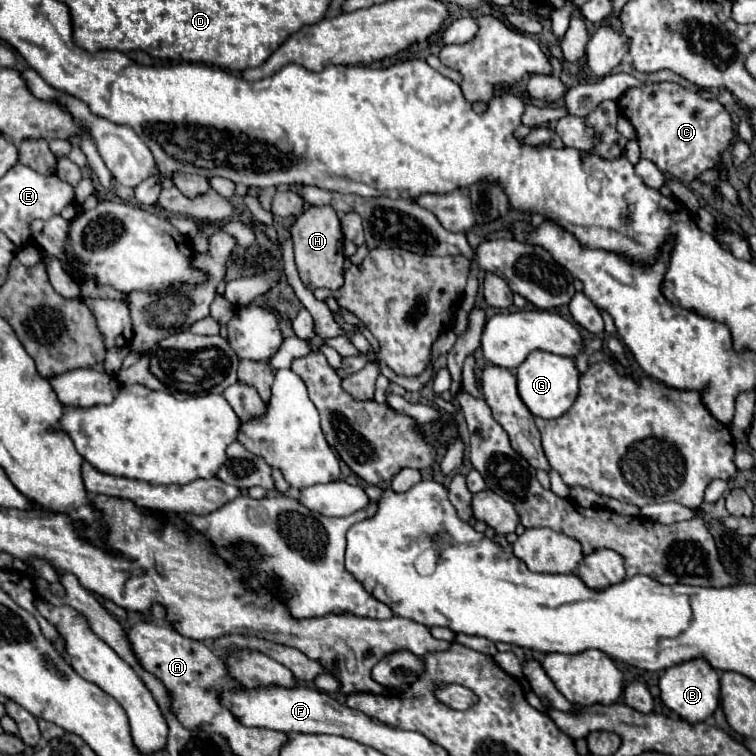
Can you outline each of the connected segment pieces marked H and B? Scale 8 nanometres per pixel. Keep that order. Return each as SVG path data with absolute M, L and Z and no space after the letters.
M307 207L303 215L295 219L289 227L293 249L295 249L295 263L303 285L311 291L325 287L325 289L339 289L343 285L343 233L341 223L331 207Z
M693 659L681 665L669 667L665 675L659 679L659 689L661 689L661 701L687 723L705 721L715 713L719 705L719 677L715 669L703 659Z

